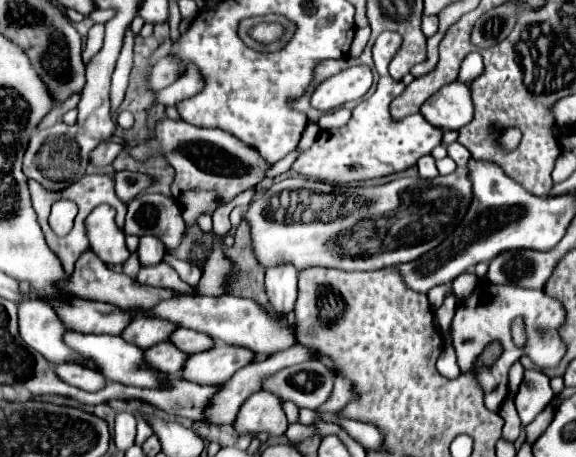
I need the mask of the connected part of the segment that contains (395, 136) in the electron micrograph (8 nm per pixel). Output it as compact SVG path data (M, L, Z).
M384 32L376 38L372 46L374 65L379 75L376 90L370 98L362 100L346 126L322 130L318 140L310 150L298 156L292 164L292 170L304 178L328 182L328 184L350 184L350 182L364 182L374 178L384 178L394 172L402 172L412 168L418 158L430 154L436 146L442 144L442 128L432 126L422 114L408 116L400 122L390 122L388 106L390 102L402 94L404 84L390 78L388 66L394 52L400 46L400 36L394 32Z

